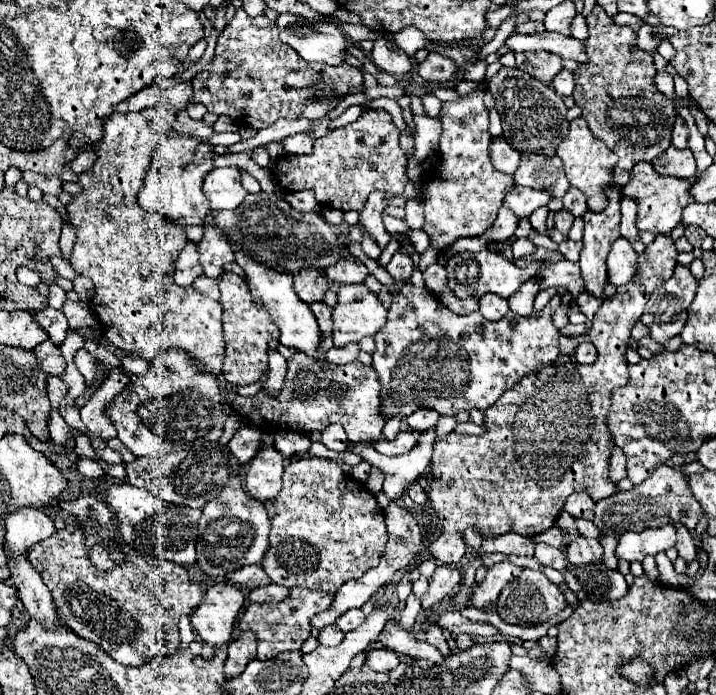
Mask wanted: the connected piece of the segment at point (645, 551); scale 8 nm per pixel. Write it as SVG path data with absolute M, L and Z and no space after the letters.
M662 525L656 529L644 529L640 533L628 531L626 535L620 537L616 555L618 555L618 559L642 563L642 559L646 555L658 555L674 545L676 545L676 527Z

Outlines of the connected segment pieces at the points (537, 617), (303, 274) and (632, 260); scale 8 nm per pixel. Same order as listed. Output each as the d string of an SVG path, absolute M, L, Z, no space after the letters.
M524 567L522 573L500 591L500 597L496 601L496 611L504 623L530 627L530 625L550 621L554 615L558 615L562 609L566 609L566 605L568 603L566 603L564 595L560 593L560 589L554 583L550 583L542 571Z
M302 269L294 273L294 291L300 301L304 303L316 303L322 301L326 289L328 289L328 279L320 269Z
M616 239L608 255L608 281L616 287L626 285L636 275L636 263L638 255L628 243L628 239Z

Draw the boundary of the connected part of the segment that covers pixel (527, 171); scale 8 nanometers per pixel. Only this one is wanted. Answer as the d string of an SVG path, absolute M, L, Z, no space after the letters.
M524 153L520 159L520 167L514 173L514 183L546 191L552 197L562 197L570 189L570 183L564 175L564 165L556 155L546 157Z

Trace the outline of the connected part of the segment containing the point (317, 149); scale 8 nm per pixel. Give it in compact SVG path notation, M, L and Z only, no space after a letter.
M368 109L364 111L354 123L332 129L328 135L314 141L314 149L308 155L282 155L276 161L276 167L272 169L272 177L276 185L284 191L302 191L312 189L316 193L316 199L332 209L340 211L362 211L366 205L366 199L372 191L390 191L390 193L402 193L408 177L406 177L406 157L404 151L398 145L400 131L396 129L392 115L384 109Z

